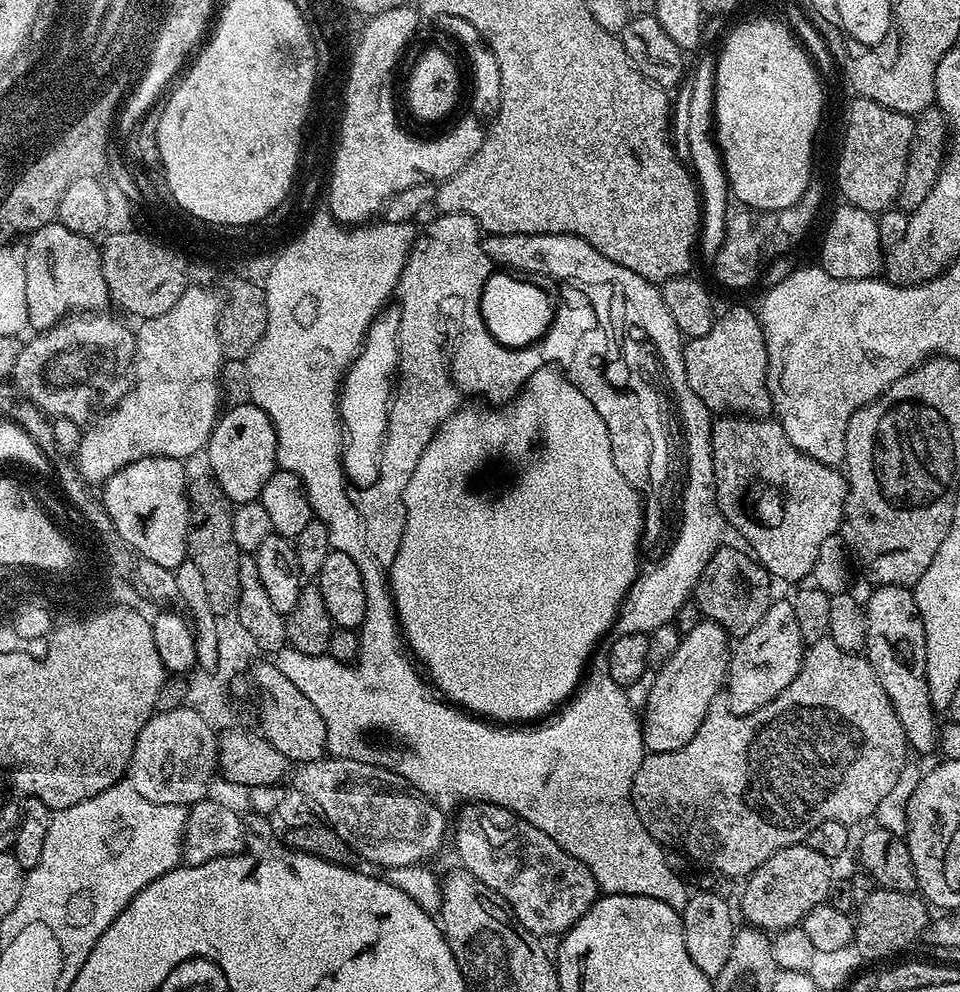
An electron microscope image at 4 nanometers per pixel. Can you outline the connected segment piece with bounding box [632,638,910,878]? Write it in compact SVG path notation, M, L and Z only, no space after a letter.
M825 638L813 644L807 645L804 661L799 674L762 710L754 710L745 716L736 716L727 710L713 710L698 726L698 734L673 752L648 752L644 760L638 766L636 777L632 779L632 805L636 807L638 818L642 818L642 826L652 835L661 846L668 846L672 836L680 843L680 848L688 856L694 859L704 859L716 872L724 876L741 876L747 878L756 871L756 867L766 858L770 858L779 848L803 844L807 836L820 822L826 819L834 819L835 822L854 826L859 820L875 817L878 804L891 789L898 779L905 765L909 763L910 749L907 740L902 738L898 714L886 694L882 690L880 679L870 662L863 656L854 652L842 650L831 638Z

